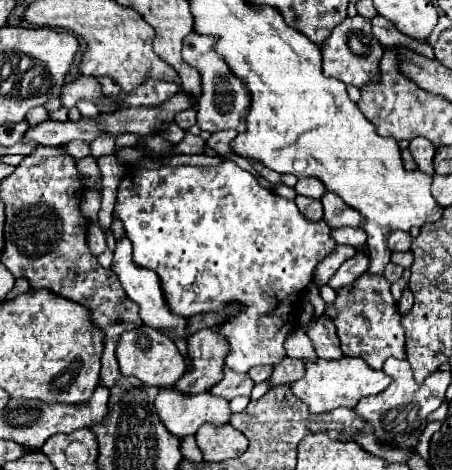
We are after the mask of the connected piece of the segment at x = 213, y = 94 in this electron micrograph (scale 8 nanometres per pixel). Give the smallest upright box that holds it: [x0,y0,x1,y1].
[182,32,250,132]

